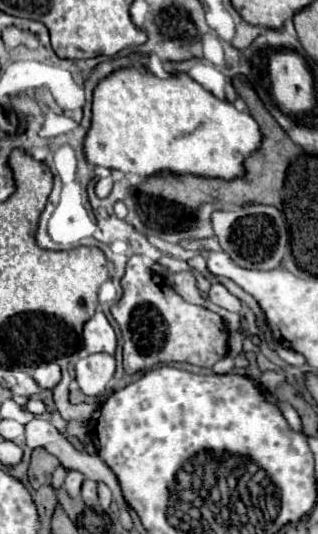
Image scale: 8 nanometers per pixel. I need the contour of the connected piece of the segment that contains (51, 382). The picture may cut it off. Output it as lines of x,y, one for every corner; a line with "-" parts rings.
43,363
35,369
33,379
41,389
53,389
61,381
61,369
55,363

